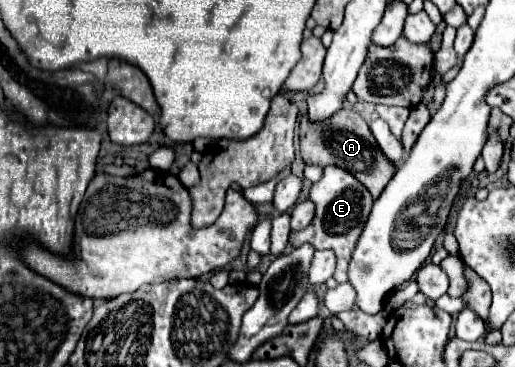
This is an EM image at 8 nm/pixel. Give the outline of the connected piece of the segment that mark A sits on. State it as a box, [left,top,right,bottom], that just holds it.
[300,106,396,200]

